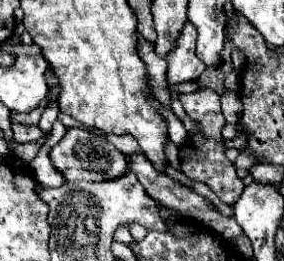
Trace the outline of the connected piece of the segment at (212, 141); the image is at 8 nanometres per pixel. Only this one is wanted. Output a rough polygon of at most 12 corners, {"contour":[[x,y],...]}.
{"contour":[[212,89],[182,95],[198,123],[180,145],[188,179],[234,205],[244,183],[224,155],[226,125]]}

